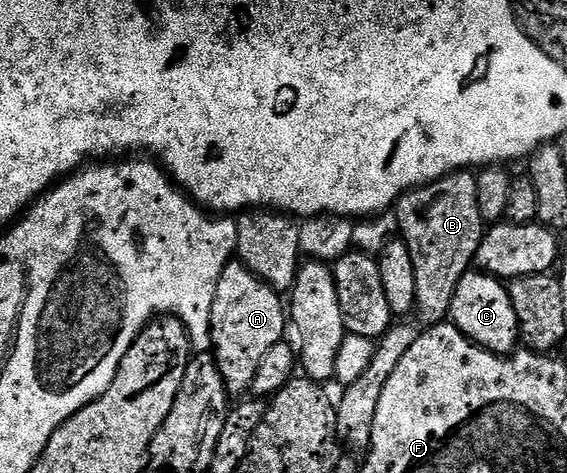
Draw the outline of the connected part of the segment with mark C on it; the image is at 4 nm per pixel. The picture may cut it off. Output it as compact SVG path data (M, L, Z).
M469 272L462 276L452 293L450 322L471 342L495 354L511 355L521 341L518 316L514 312L507 285L501 279L483 272Z

